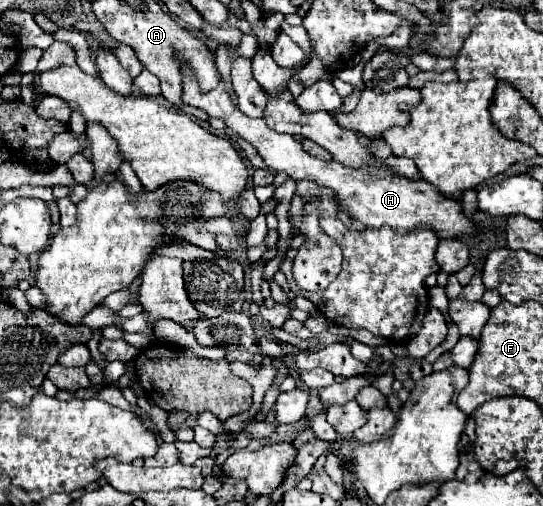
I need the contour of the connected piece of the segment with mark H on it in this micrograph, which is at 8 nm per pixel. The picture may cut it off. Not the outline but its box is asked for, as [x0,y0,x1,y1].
[184,68,476,238]

